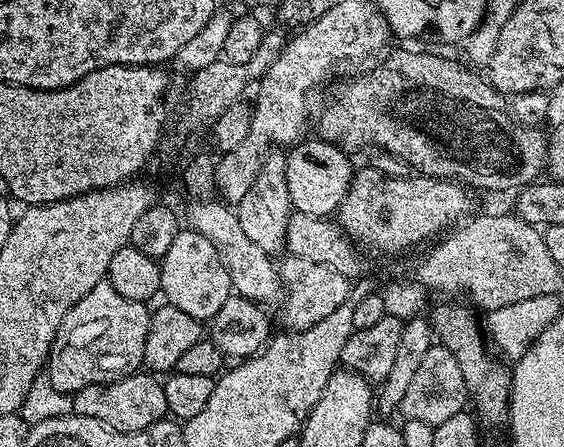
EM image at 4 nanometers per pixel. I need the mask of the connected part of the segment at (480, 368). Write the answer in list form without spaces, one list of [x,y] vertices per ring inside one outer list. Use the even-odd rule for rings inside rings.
[[[442,303],[446,304],[436,305],[434,316],[432,315],[433,335],[437,337],[442,346],[452,352],[453,357],[459,362],[464,382],[466,383],[469,395],[472,397],[472,406],[474,402],[475,409],[473,408],[473,411],[476,413],[477,419],[483,425],[505,425],[510,415],[511,369],[501,359],[495,358],[492,355],[491,349],[484,339],[484,328],[480,323],[479,317],[477,320],[473,316],[475,313],[465,303]],[[489,351],[492,357],[490,357]]]

